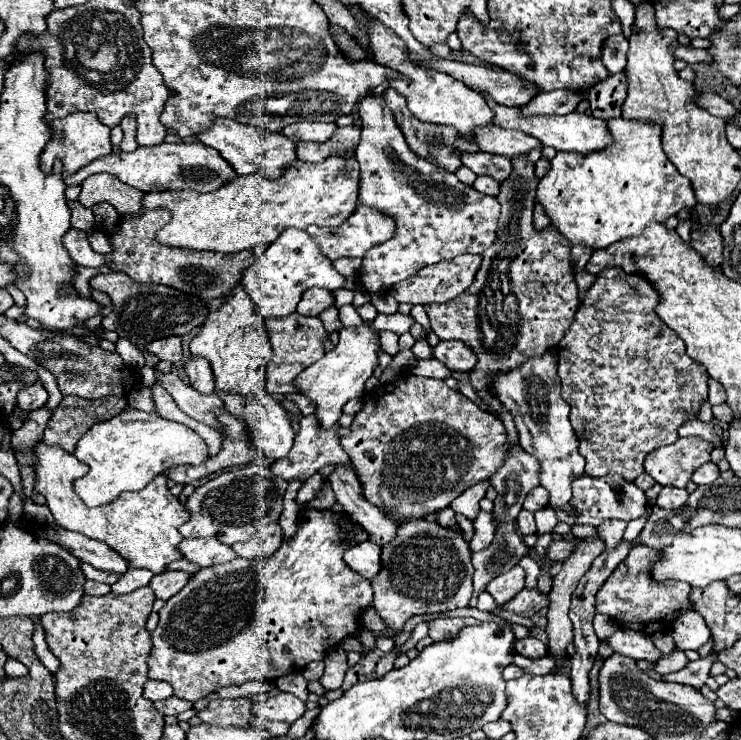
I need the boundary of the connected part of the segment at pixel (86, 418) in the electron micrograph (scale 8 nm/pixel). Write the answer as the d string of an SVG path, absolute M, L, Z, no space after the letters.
M64 396L44 430L44 442L62 446L74 453L77 442L88 428L110 420L126 408L124 396L104 396L100 400L84 400L80 396Z

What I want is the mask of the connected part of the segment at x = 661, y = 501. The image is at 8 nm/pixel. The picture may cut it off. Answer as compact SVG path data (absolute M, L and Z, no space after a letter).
M664 486L662 492L656 498L656 506L658 508L666 508L666 510L676 510L676 508L684 506L686 500L688 500L688 492L684 488Z

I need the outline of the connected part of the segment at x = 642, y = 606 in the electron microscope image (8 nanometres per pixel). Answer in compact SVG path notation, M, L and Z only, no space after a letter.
M634 546L626 560L612 572L612 576L604 582L604 586L596 594L596 610L600 614L610 616L614 622L618 622L622 628L644 632L644 634L654 634L654 632L664 632L666 626L676 620L680 614L692 610L692 604L688 600L690 586L684 582L674 582L668 580L664 584L658 584L650 578L648 568L652 560L656 560L660 554L658 550L644 548L644 546Z

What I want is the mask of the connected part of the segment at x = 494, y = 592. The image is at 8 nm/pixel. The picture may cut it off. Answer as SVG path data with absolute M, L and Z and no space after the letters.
M520 566L512 568L510 572L496 576L490 584L488 584L488 592L490 596L496 600L498 606L506 604L508 600L512 600L520 590L524 588L524 570Z

